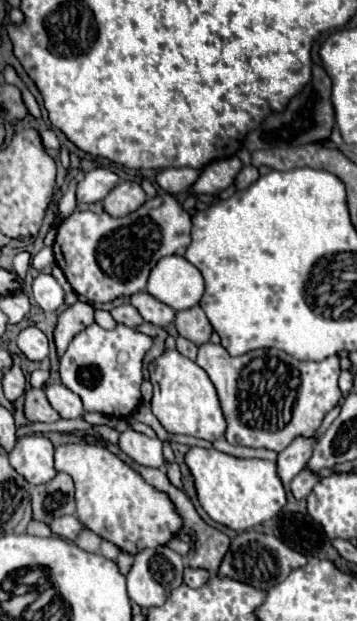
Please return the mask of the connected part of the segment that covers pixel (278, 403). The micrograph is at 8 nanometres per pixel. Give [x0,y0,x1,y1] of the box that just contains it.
[197,342,341,452]

